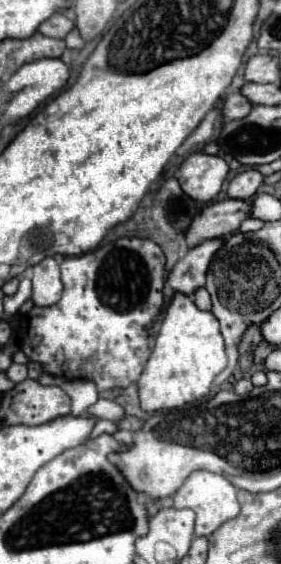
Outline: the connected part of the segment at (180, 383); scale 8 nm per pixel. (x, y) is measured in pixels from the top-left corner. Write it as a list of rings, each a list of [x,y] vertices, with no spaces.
[[[175,294],[165,318],[159,326],[155,348],[137,382],[139,402],[145,412],[173,410],[201,400],[209,394],[215,376],[227,366],[223,336],[219,322],[211,312],[203,312],[193,304],[191,296]]]

